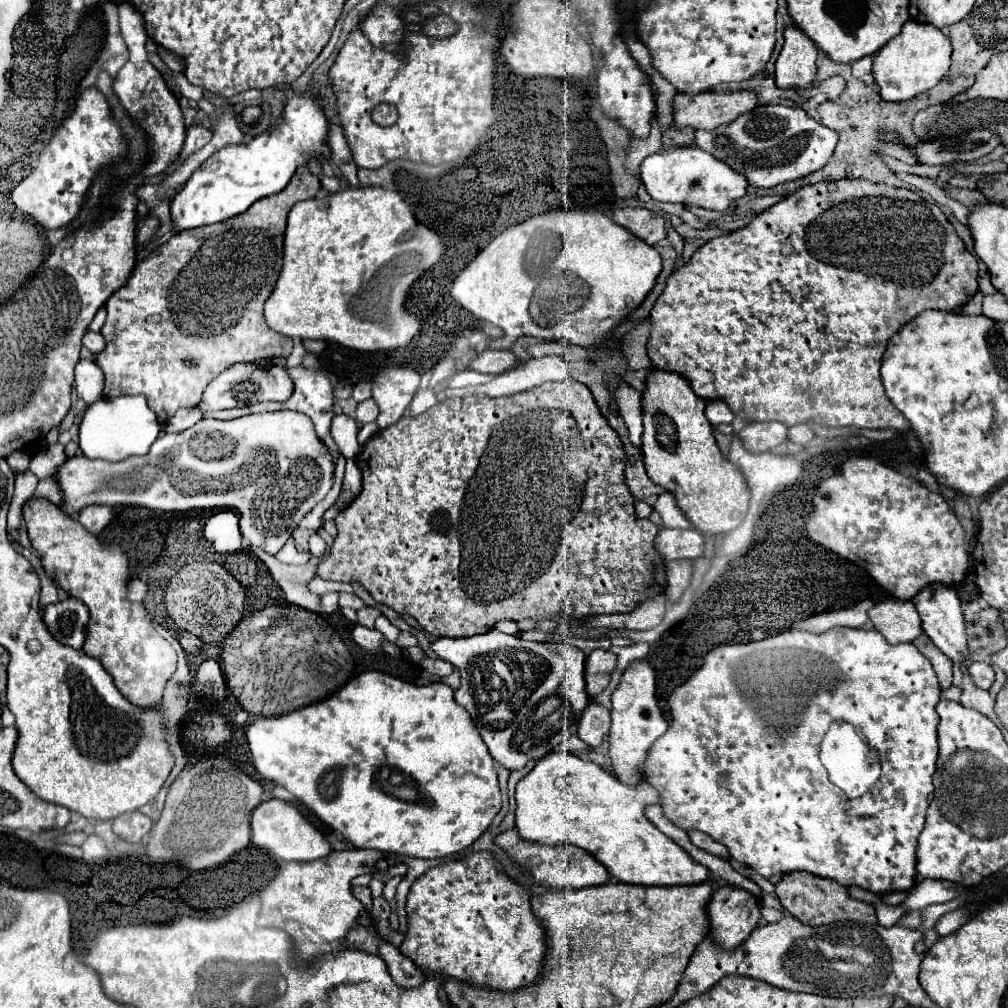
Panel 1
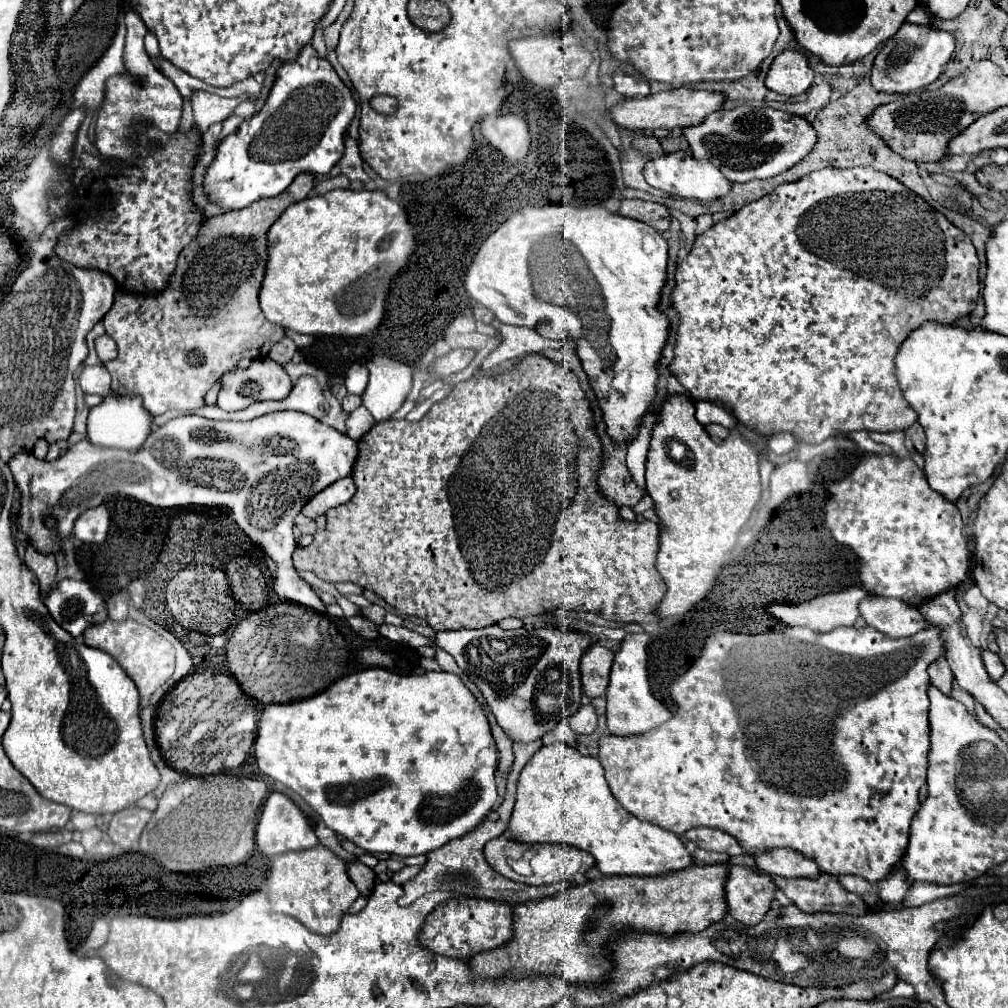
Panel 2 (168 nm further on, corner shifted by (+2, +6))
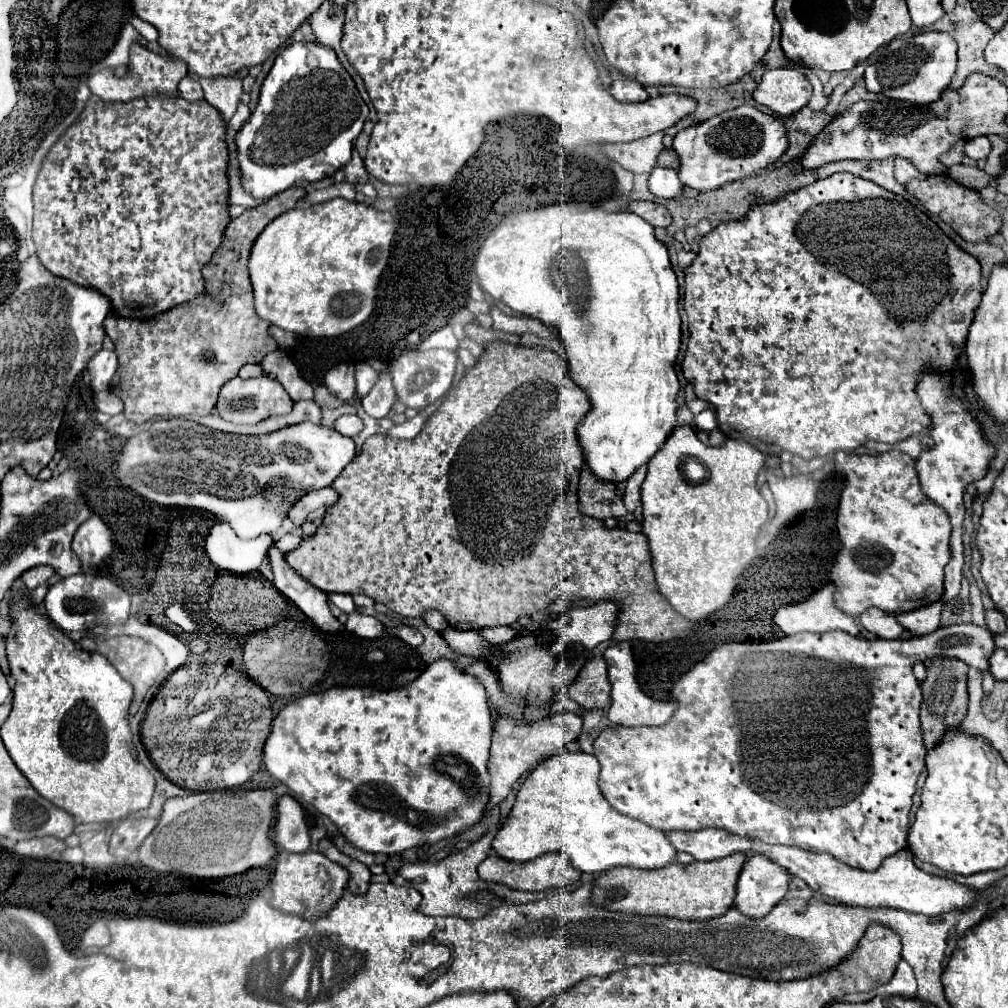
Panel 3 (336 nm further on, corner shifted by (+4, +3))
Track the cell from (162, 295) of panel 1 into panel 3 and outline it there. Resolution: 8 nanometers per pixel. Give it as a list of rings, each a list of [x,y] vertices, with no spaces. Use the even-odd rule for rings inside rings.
[[[289,188],[229,222],[221,248],[203,268],[207,280],[205,296],[149,320],[119,318],[113,312],[105,318],[105,332],[113,340],[119,358],[111,392],[123,400],[127,420],[143,424],[159,416],[207,416],[215,408],[221,386],[235,378],[241,366],[259,364],[269,352],[277,350],[275,340],[267,334],[269,322],[261,320],[253,308],[247,260],[259,232],[273,218],[295,208],[303,196],[303,188]],[[195,304],[203,308],[187,316],[185,310]]]

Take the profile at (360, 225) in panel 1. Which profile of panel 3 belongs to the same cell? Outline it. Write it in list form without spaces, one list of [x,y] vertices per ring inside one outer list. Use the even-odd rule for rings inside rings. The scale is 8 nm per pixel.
[[[343,198],[327,200],[309,208],[295,208],[277,216],[253,244],[249,258],[249,274],[255,296],[255,312],[299,336],[341,336],[363,324],[375,306],[377,282],[387,266],[391,240],[397,230],[397,220],[389,212],[377,212],[371,206],[347,202]]]

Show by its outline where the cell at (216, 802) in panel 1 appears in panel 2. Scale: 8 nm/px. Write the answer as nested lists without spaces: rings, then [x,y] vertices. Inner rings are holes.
[[[189,775],[165,789],[157,811],[141,833],[141,851],[169,871],[203,871],[211,867],[241,865],[255,851],[255,825],[259,807],[269,795],[261,779],[217,775]]]

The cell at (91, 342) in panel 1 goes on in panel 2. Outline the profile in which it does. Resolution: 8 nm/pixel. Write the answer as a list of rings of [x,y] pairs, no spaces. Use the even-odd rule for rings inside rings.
[[[109,335],[97,337],[97,339],[95,339],[95,349],[97,349],[97,355],[99,355],[99,359],[101,359],[103,363],[117,357],[117,345],[115,345],[115,341],[113,341]]]

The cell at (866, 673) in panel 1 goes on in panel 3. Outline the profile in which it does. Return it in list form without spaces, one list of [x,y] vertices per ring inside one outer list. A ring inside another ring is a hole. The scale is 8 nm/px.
[[[955,624],[939,628],[933,634],[907,638],[907,640],[883,640],[883,638],[855,638],[843,630],[829,630],[823,634],[801,632],[793,636],[785,636],[773,642],[729,642],[717,646],[705,660],[695,664],[685,676],[681,676],[673,686],[673,696],[679,700],[679,708],[673,718],[659,728],[625,728],[625,726],[609,726],[603,728],[595,738],[595,758],[599,760],[599,790],[605,800],[617,808],[621,814],[645,822],[661,832],[669,830],[701,830],[709,826],[723,828],[737,836],[757,838],[769,844],[787,844],[797,846],[809,852],[827,852],[841,860],[847,866],[861,870],[875,870],[879,864],[905,848],[907,830],[909,830],[909,810],[911,798],[915,794],[917,778],[925,766],[925,746],[921,738],[919,724],[919,708],[921,708],[921,690],[919,682],[913,676],[915,660],[935,658],[935,656],[953,656],[969,666],[979,668],[981,672],[989,672],[989,658],[995,652],[995,636],[983,626],[977,624]],[[861,716],[865,716],[867,734],[865,746],[861,746]]]

